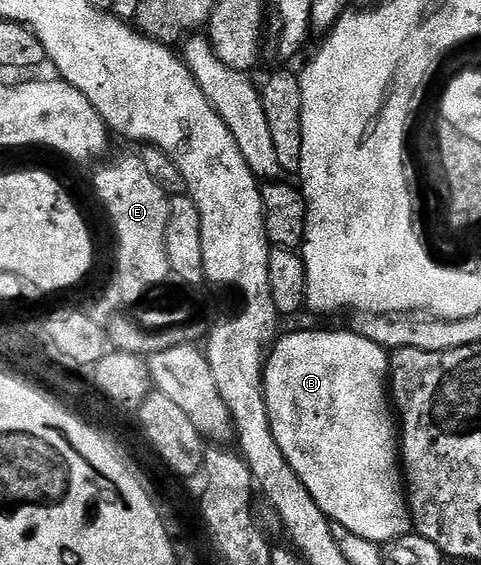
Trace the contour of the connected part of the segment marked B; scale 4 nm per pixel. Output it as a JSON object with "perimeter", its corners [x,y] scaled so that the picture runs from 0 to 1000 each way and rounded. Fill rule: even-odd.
{"perimeter":[[[730,584],[584,593],[549,650],[549,696],[586,804],[684,920],[792,966],[859,940],[827,819],[827,758],[811,720],[811,630],[794,612]]]}

